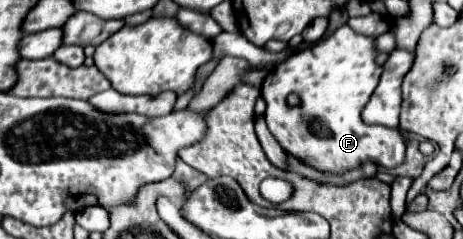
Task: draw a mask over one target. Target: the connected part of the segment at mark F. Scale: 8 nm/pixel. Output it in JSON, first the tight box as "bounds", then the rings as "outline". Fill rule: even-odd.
{"bounds":[262,25,406,175],"outline":[[[342,25],[316,47],[294,53],[290,59],[276,65],[266,75],[264,85],[262,85],[262,97],[266,101],[266,113],[264,113],[266,125],[286,153],[290,153],[292,157],[300,159],[302,163],[322,173],[332,173],[332,175],[342,175],[344,171],[352,167],[356,169],[366,161],[372,161],[386,169],[398,167],[404,161],[406,147],[404,147],[404,139],[400,131],[384,127],[384,125],[366,125],[362,121],[362,109],[368,103],[370,95],[374,93],[380,71],[382,71],[382,67],[374,63],[374,57],[376,53],[372,47],[372,37],[358,35],[348,25]],[[292,93],[300,97],[298,107],[288,105],[288,95]]]}

